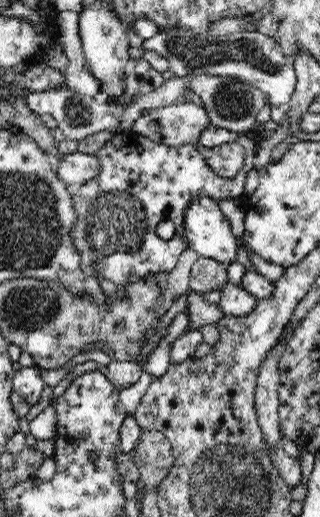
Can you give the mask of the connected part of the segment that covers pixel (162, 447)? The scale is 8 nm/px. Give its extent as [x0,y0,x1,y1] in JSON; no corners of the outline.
[131,429,173,489]

